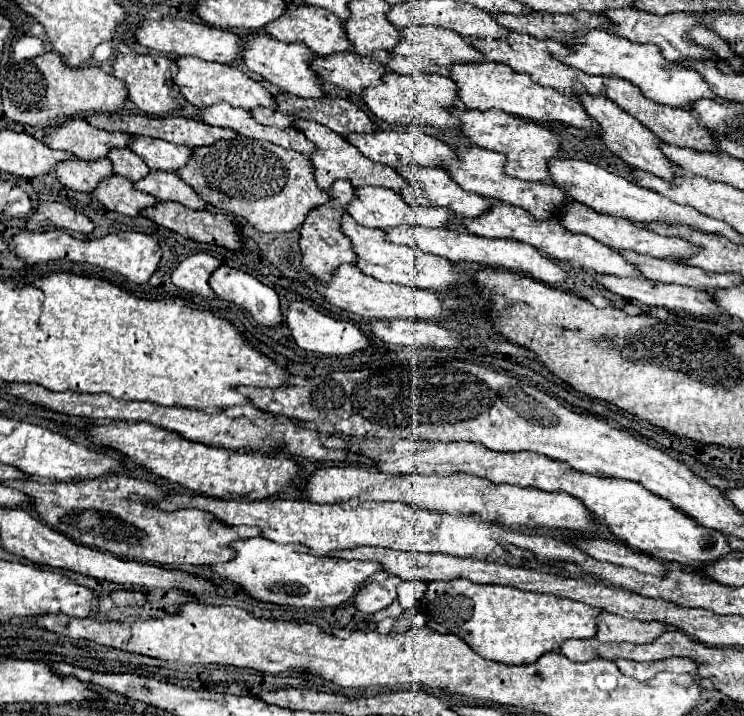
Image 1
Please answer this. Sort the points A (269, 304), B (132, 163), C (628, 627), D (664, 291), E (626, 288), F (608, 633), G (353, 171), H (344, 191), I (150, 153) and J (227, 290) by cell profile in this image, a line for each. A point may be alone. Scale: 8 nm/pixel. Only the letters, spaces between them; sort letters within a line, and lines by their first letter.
A J
B
C F
D E
G
H
I

